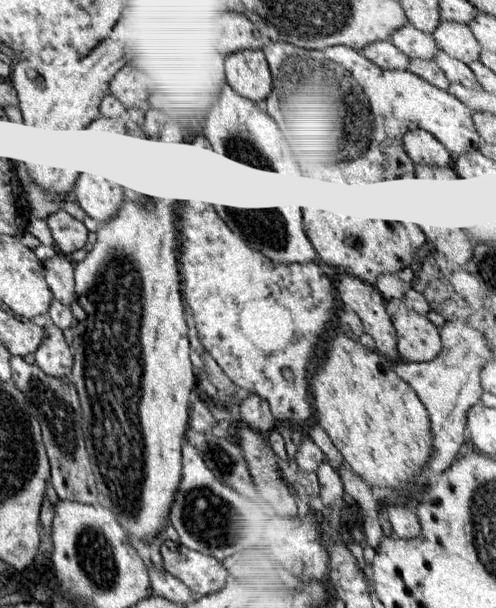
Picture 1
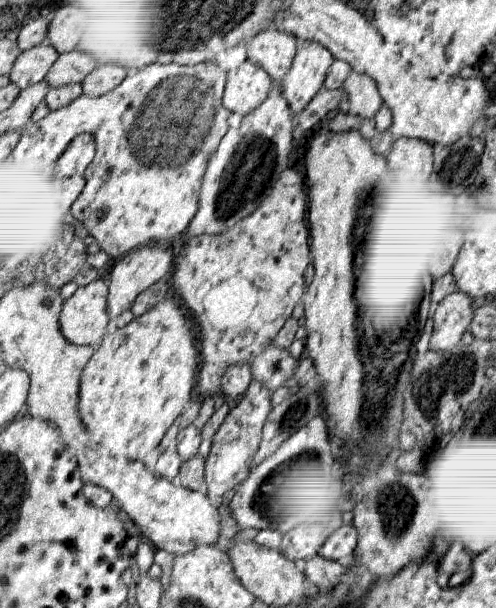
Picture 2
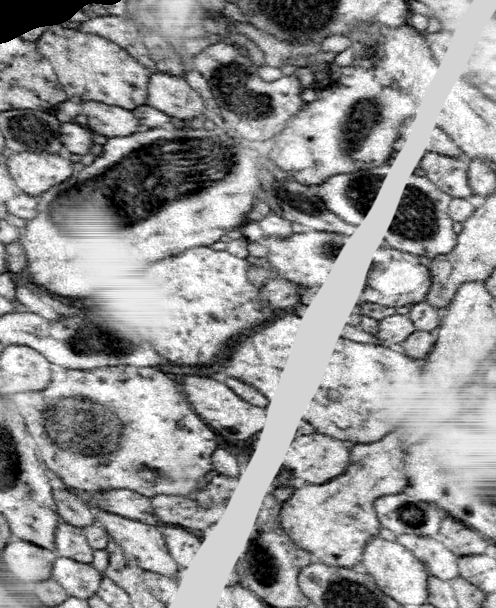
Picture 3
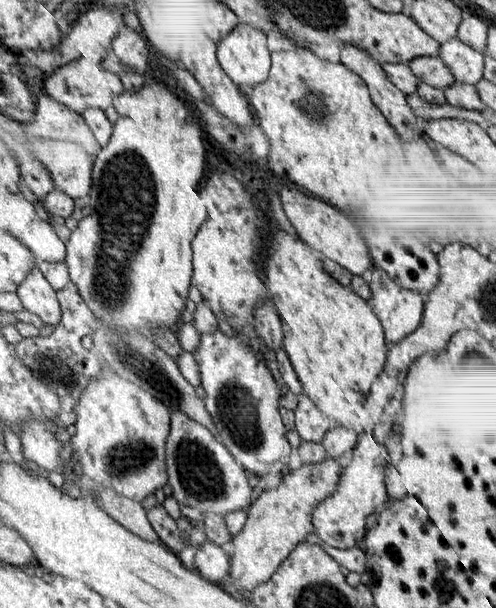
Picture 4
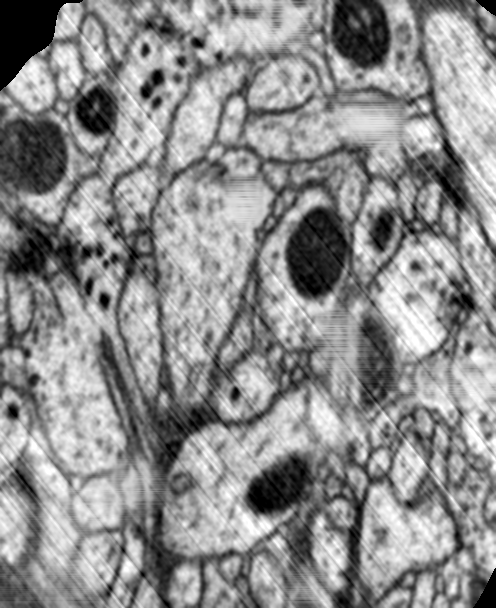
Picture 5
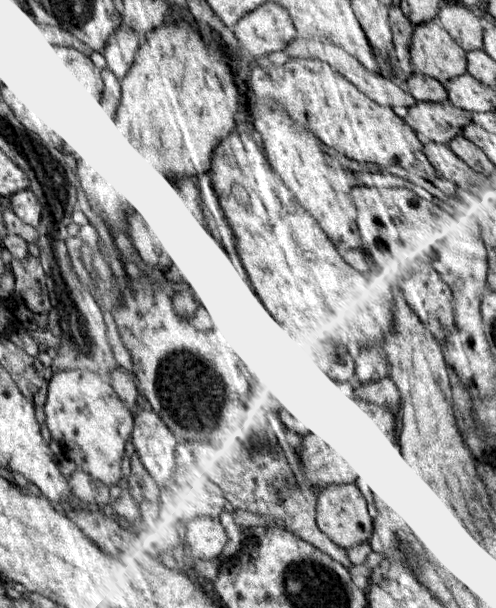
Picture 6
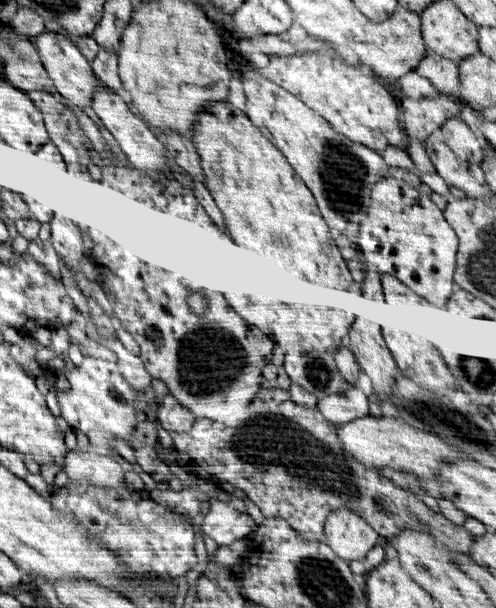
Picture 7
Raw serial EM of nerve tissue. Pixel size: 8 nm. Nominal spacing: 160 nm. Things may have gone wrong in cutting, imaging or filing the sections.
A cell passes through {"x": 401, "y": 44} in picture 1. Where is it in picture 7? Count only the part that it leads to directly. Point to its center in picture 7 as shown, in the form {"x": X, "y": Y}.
{"x": 481, "y": 79}

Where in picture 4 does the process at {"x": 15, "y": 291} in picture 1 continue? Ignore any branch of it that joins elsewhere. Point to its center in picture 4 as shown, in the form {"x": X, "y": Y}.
{"x": 1, "y": 259}

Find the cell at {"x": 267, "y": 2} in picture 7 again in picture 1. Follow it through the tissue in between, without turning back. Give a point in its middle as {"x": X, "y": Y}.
{"x": 249, "y": 75}

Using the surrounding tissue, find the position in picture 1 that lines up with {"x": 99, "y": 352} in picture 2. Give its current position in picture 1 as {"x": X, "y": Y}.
{"x": 395, "y": 370}

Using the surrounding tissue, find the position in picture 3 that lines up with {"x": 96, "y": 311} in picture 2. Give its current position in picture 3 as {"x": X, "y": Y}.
{"x": 310, "y": 452}

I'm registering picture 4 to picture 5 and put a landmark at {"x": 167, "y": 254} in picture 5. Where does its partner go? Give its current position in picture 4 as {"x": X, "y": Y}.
{"x": 335, "y": 287}

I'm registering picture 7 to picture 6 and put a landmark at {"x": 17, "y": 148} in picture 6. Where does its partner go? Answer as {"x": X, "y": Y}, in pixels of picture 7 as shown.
{"x": 47, "y": 108}

